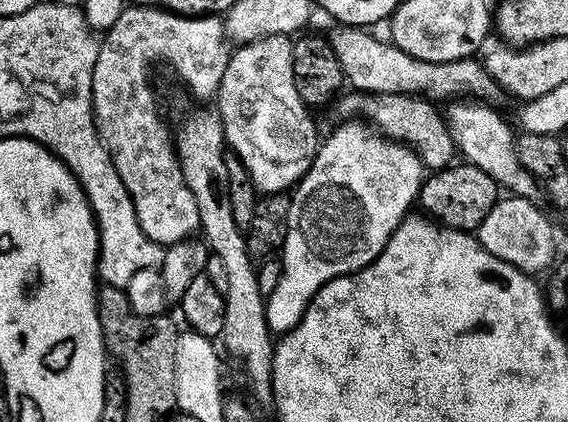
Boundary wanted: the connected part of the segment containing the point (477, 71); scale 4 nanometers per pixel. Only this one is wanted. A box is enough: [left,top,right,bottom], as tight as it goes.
[329,25,502,101]

